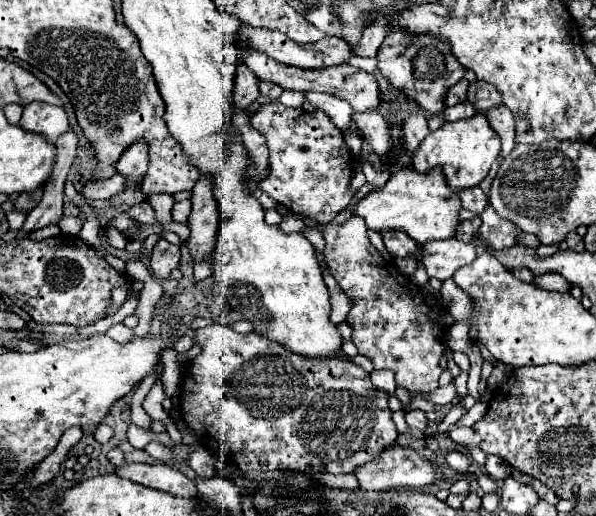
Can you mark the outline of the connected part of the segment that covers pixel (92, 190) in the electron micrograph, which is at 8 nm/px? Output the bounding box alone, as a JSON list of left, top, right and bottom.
[81,173,125,201]

